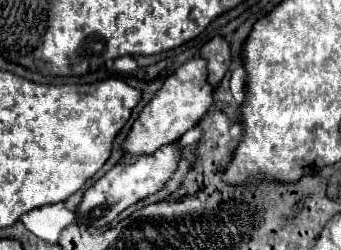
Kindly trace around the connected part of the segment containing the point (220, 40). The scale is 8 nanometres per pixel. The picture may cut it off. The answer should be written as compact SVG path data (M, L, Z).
M214 37L204 45L200 55L204 55L204 59L208 59L208 83L212 83L216 87L232 65L230 43L224 37Z

